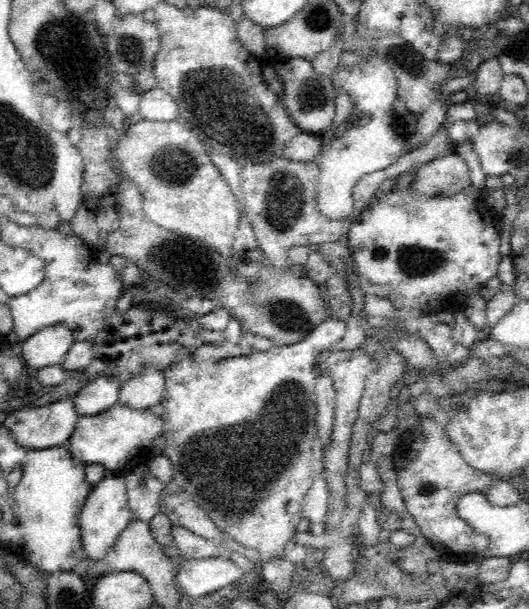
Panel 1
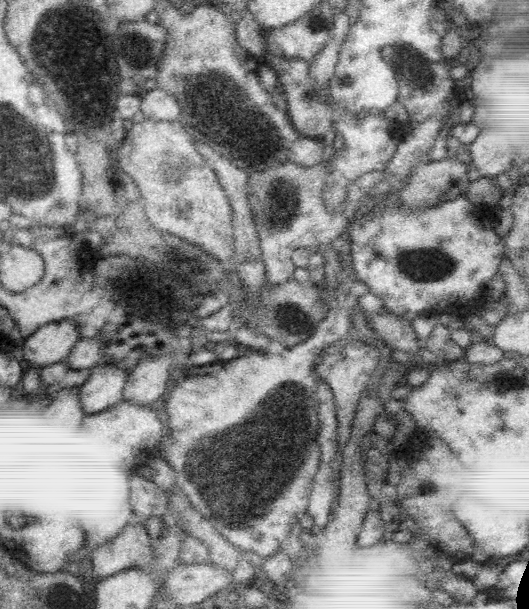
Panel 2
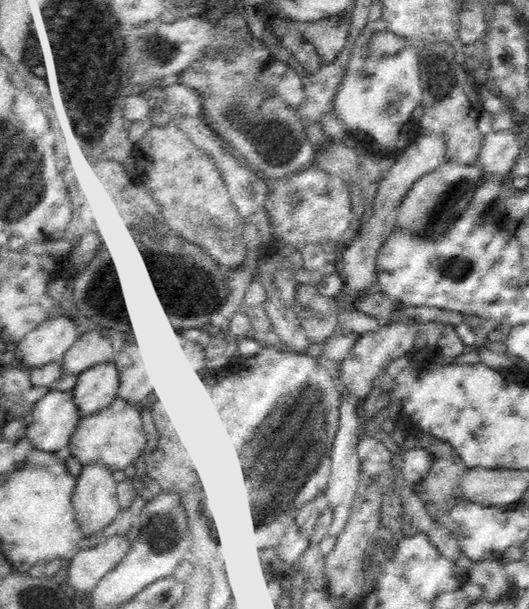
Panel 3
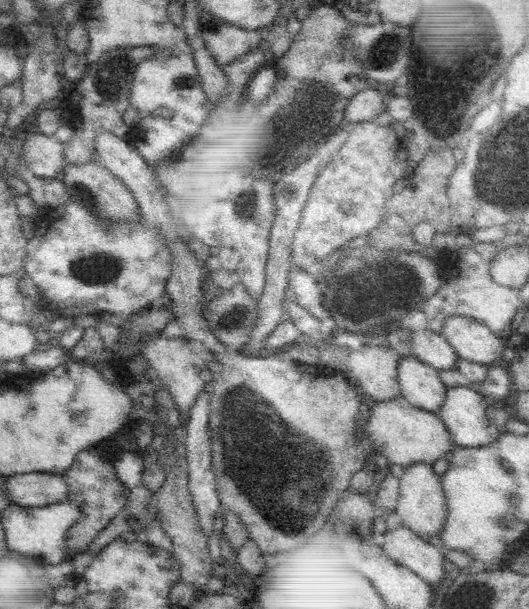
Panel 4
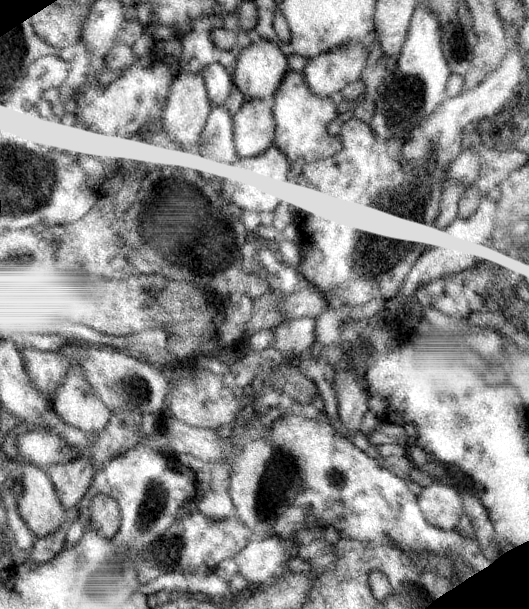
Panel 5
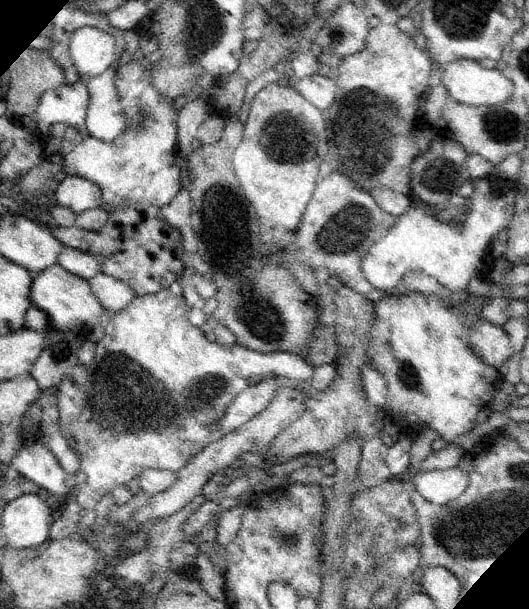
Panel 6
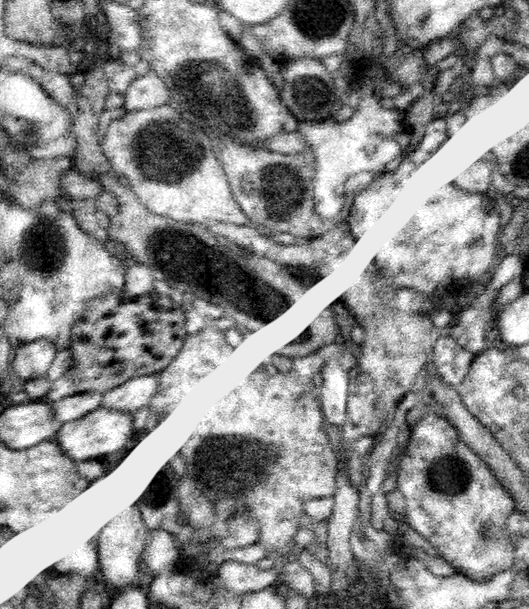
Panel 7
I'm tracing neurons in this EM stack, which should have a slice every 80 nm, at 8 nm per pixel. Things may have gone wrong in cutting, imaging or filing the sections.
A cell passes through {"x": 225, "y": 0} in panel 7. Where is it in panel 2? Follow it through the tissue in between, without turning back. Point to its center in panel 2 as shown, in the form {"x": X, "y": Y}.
{"x": 280, "y": 2}

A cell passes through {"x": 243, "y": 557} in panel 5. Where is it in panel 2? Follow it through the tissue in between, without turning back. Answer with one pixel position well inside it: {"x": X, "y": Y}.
{"x": 491, "y": 152}

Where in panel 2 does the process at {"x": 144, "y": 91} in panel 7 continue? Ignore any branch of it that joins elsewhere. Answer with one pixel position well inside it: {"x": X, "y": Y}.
{"x": 158, "y": 106}

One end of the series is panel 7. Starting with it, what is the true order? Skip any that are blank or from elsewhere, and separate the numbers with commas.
7, 6, 1, 2, 4, 3, 5

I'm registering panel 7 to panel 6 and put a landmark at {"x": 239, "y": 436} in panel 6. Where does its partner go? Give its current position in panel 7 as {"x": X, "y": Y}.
{"x": 347, "y": 430}

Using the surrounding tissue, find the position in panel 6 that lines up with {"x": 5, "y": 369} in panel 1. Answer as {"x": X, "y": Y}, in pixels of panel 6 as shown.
{"x": 38, "y": 183}

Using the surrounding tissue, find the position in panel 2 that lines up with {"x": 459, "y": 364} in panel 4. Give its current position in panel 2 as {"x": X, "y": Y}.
{"x": 69, "y": 364}

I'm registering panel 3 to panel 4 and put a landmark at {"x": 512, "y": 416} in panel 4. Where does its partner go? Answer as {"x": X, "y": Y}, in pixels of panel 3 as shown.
{"x": 3, "y": 421}

